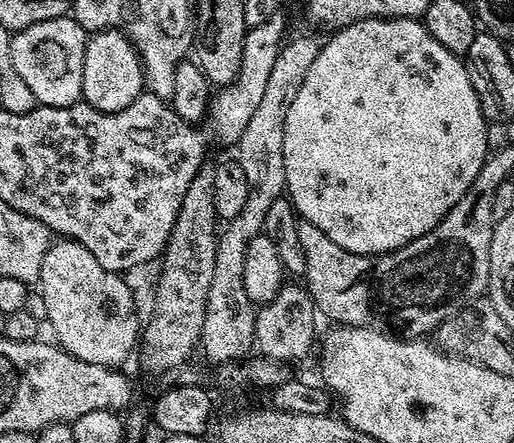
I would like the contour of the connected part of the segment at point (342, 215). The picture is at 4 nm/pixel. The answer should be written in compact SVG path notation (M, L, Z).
M374 17L334 30L328 37L331 38L320 44L317 59L313 59L305 74L305 83L301 83L293 104L289 106L289 115L285 115L285 193L291 198L296 214L302 220L313 223L313 227L321 227L321 231L325 231L325 235L329 235L337 247L345 247L345 251L360 253L364 259L371 259L405 247L413 239L437 227L437 223L441 223L443 216L455 206L457 199L469 191L473 179L477 179L477 171L481 171L489 156L486 143L488 120L483 116L473 83L469 83L466 64L437 43L437 39L433 39L433 35L429 35L423 26L422 20L413 17Z

